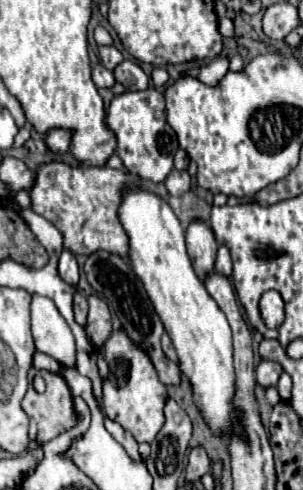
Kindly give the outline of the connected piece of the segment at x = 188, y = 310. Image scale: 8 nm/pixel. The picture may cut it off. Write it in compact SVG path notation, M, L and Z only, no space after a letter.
M126 187L122 191L118 219L130 241L128 257L132 269L140 277L166 333L174 343L180 359L180 371L188 375L194 387L196 405L212 431L234 431L234 421L240 413L232 407L234 365L230 325L192 269L192 261L184 245L186 231L170 205L142 187Z

